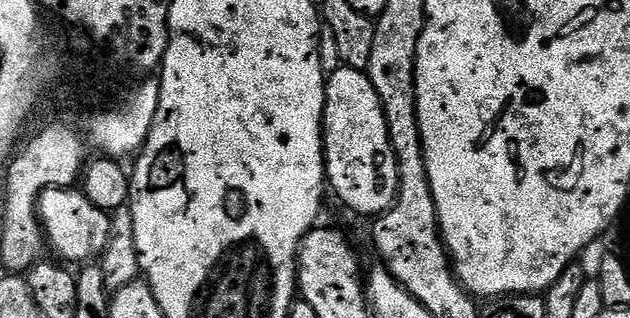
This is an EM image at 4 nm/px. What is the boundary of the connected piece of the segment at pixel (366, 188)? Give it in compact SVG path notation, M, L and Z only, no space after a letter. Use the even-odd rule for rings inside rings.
M339 67L327 74L324 90L324 167L326 181L348 209L375 219L386 212L398 195L398 163L388 138L386 115L363 69Z

